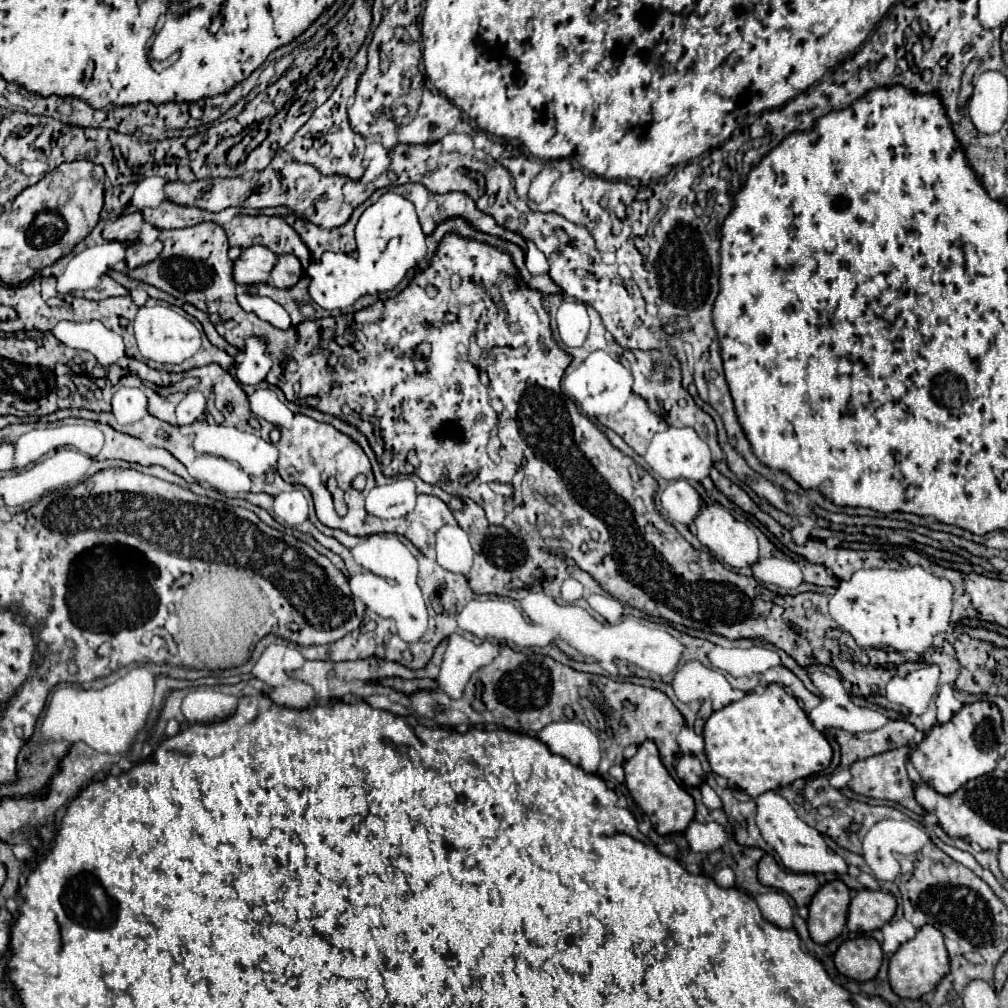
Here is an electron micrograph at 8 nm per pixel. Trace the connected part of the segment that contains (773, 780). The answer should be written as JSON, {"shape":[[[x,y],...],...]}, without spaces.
{"shape":[[[776,683],[768,685],[762,695],[748,693],[744,699],[734,701],[720,711],[714,711],[704,725],[704,741],[710,769],[716,775],[726,777],[730,785],[744,789],[750,797],[762,795],[764,791],[780,789],[796,779],[808,779],[812,775],[818,775],[828,769],[832,761],[832,747],[826,737],[814,729],[804,709],[798,705],[796,697],[788,695],[786,689]]]}

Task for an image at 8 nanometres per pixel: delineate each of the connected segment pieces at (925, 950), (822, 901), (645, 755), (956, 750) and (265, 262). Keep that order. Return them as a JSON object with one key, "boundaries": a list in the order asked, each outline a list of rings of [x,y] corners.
{"boundaries":[[[[924,925],[922,929],[918,929],[914,939],[900,945],[900,949],[890,957],[888,977],[896,995],[908,999],[920,999],[922,995],[930,993],[948,971],[950,971],[950,957],[944,945],[942,931],[936,929],[934,925]]],[[[840,879],[828,881],[818,889],[818,893],[808,905],[808,929],[810,937],[816,943],[828,943],[840,935],[846,923],[848,903],[850,889]]],[[[644,741],[638,747],[638,753],[624,763],[624,771],[626,771],[626,787],[632,795],[632,799],[650,817],[654,829],[660,835],[686,831],[688,823],[694,819],[694,799],[682,785],[678,785],[670,777],[670,773],[666,771],[666,767],[660,759],[660,753],[658,753],[658,747],[654,741]]],[[[976,701],[964,705],[948,723],[936,723],[910,753],[910,761],[922,781],[942,795],[950,795],[966,781],[990,773],[998,759],[998,737],[1002,733],[1002,713],[998,705]]],[[[252,245],[242,249],[240,257],[234,261],[236,283],[254,285],[268,283],[268,275],[276,263],[276,255],[264,245]]]]}

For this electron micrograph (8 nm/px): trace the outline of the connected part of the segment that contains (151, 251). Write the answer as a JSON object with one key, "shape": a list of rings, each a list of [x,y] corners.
{"shape":[[[136,241],[126,249],[126,263],[128,263],[128,267],[140,267],[140,265],[156,259],[156,255],[160,251],[162,251],[162,241],[154,241],[152,245]]]}

